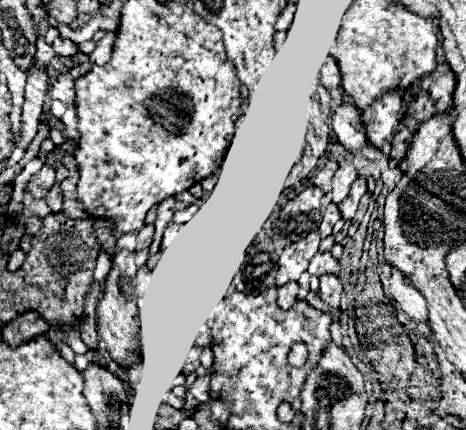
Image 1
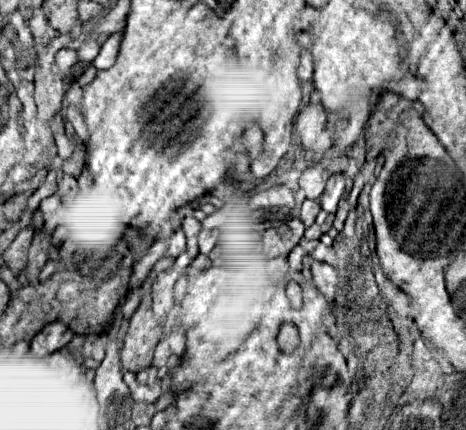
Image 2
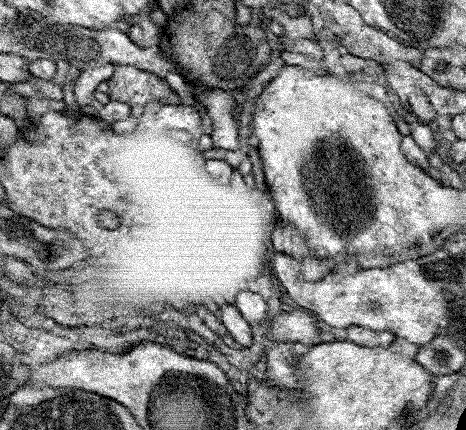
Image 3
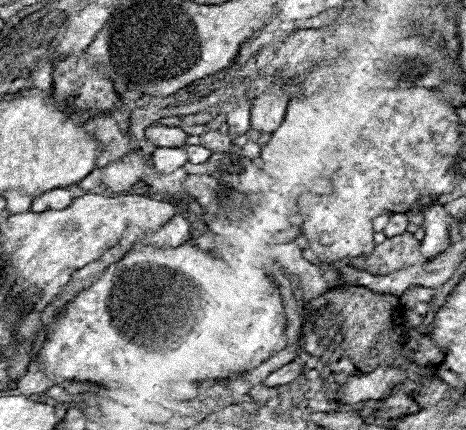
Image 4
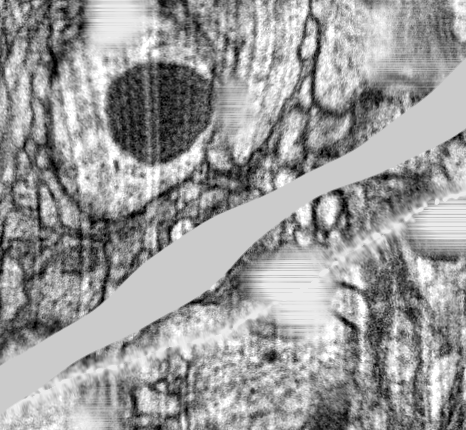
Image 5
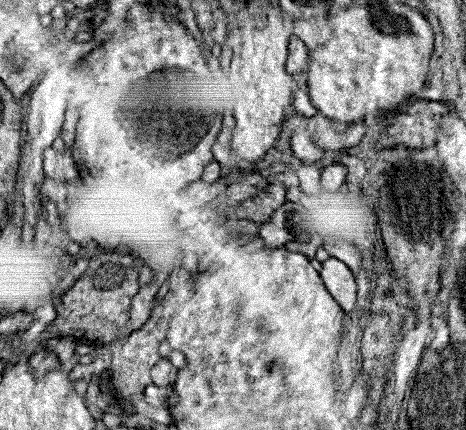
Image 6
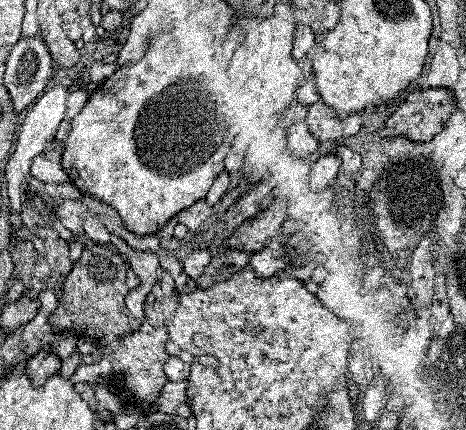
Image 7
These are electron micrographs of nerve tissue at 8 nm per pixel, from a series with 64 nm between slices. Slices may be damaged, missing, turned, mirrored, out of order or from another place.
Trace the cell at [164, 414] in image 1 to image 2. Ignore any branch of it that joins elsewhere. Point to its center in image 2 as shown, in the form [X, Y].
[142, 414]

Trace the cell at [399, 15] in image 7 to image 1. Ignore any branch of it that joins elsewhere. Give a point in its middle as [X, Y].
[384, 47]

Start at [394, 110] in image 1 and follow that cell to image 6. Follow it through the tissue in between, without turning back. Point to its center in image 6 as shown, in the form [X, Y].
[329, 134]

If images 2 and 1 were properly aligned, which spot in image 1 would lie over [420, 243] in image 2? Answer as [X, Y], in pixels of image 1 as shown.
[425, 235]

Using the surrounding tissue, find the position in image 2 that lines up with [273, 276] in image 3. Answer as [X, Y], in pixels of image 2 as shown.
[276, 174]

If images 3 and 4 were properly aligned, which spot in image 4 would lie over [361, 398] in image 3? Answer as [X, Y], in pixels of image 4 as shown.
[25, 142]

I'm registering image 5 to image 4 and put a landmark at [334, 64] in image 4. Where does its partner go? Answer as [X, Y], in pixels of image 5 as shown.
[373, 379]

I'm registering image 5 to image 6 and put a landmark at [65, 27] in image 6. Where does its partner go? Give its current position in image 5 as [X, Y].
[43, 15]

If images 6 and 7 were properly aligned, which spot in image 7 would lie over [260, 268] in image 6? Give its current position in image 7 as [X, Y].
[252, 296]

